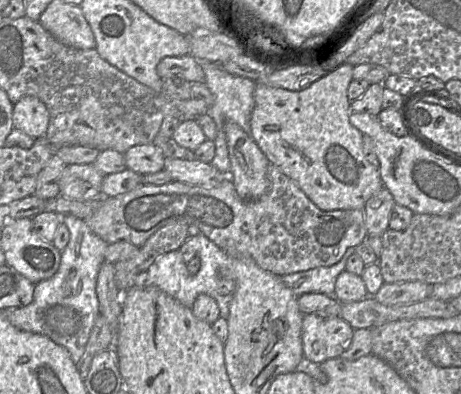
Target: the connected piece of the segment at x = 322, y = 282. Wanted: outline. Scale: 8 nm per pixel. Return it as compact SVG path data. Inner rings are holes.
M349 247L342 258L334 265L316 267L306 271L280 276L282 282L297 296L304 293L323 293L334 296L338 275L345 270L348 258L355 253L355 247Z

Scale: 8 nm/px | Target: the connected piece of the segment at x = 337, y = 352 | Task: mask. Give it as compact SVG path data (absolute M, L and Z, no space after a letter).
M315 313L303 316L303 357L315 362L340 357L348 348L354 328L341 317L325 317Z

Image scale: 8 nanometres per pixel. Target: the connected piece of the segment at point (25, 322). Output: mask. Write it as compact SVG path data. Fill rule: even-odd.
M72 215L60 216L70 233L70 239L61 252L60 265L50 278L35 283L33 301L15 309L5 309L5 316L16 328L47 336L67 349L72 361L81 359L95 319L99 314L96 281L105 261L109 244L96 235L82 219Z

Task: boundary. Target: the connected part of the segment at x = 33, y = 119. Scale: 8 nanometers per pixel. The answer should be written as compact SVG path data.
M23 96L13 105L13 127L33 139L45 137L49 119L46 105L37 97Z

